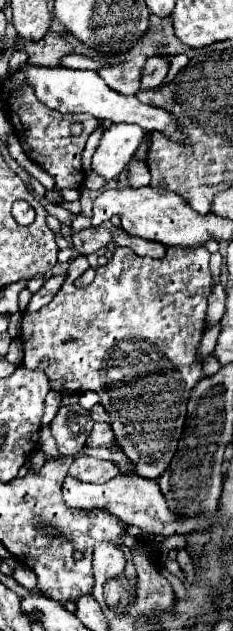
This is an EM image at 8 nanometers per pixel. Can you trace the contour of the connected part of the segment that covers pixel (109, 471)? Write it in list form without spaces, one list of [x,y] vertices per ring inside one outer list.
[[[77,457],[69,469],[69,475],[85,483],[107,483],[117,475],[117,467],[93,457]]]

